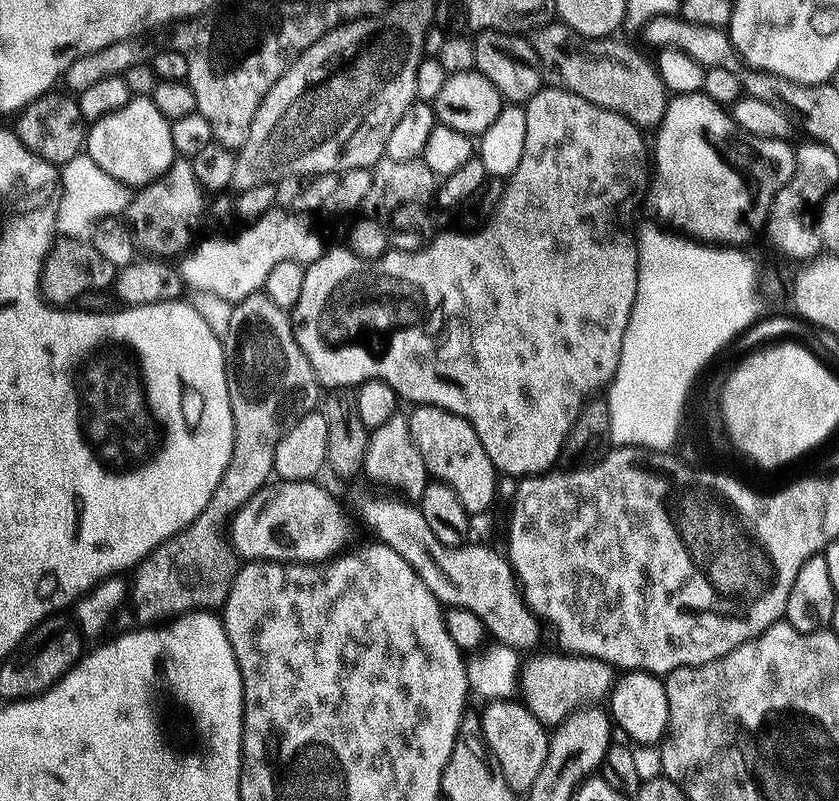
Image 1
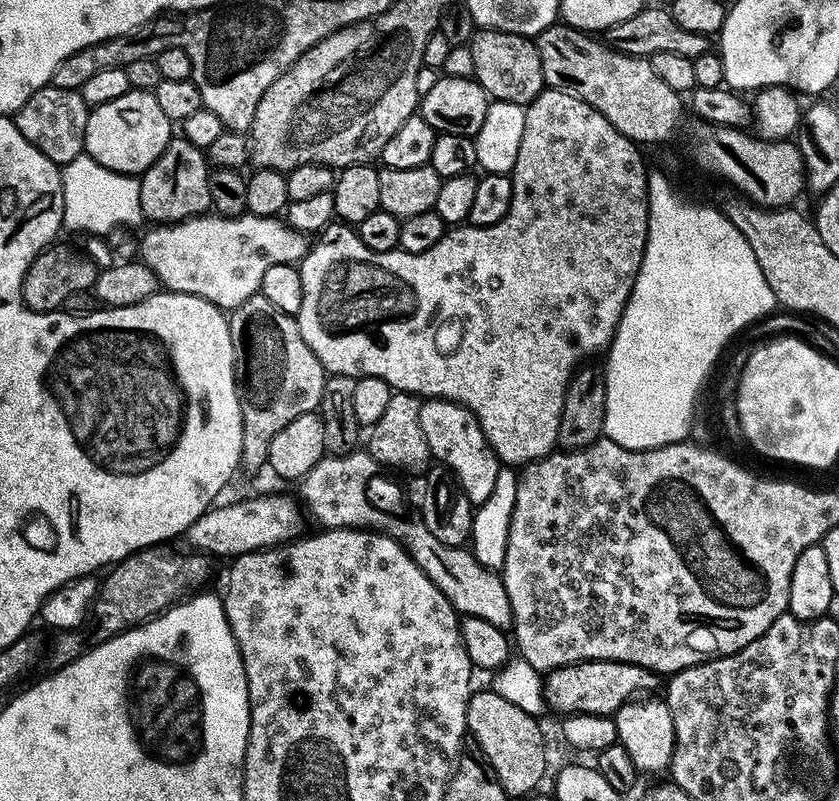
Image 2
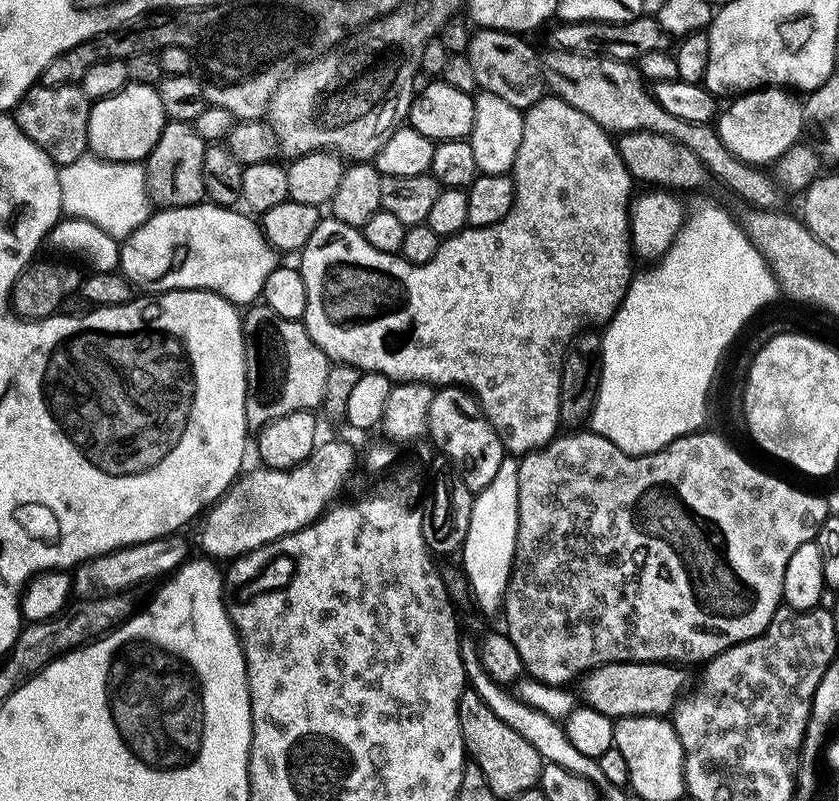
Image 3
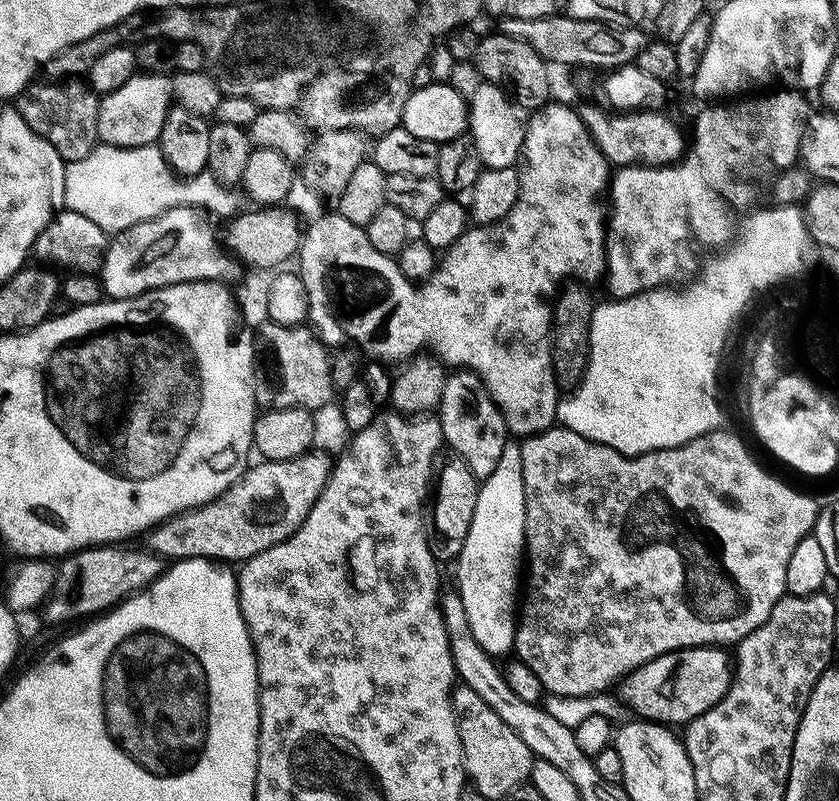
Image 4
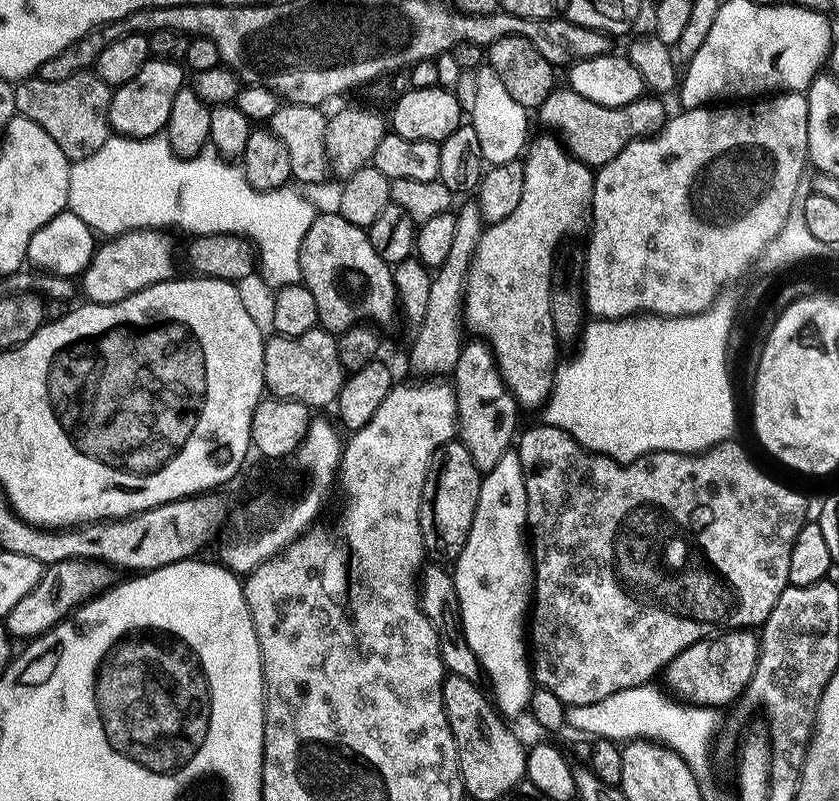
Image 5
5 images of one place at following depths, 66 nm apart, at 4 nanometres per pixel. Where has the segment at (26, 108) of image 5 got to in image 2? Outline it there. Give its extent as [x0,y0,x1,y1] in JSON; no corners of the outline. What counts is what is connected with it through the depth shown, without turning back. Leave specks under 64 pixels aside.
[14,86,92,166]

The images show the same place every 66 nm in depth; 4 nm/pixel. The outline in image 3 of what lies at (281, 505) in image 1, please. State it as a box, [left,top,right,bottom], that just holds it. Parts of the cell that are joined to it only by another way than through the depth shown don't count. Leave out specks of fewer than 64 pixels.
[74,538,189,598]

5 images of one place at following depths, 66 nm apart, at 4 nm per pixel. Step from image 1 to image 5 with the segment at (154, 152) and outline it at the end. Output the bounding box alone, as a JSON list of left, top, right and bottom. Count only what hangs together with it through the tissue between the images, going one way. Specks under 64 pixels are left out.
[110,60,186,140]

